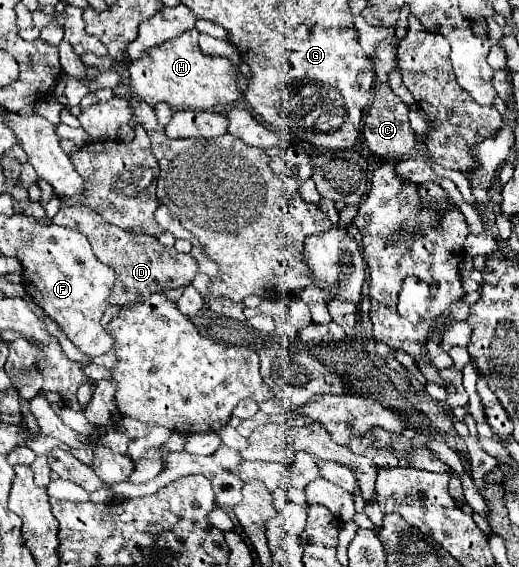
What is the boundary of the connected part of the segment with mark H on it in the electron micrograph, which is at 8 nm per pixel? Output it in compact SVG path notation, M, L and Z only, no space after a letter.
M188 30L174 40L158 46L154 58L130 60L128 64L128 82L120 82L114 88L116 96L138 96L150 106L158 102L170 104L176 110L210 110L217 106L226 106L242 96L236 82L238 74L230 60L210 56L206 58L198 48L198 32Z

